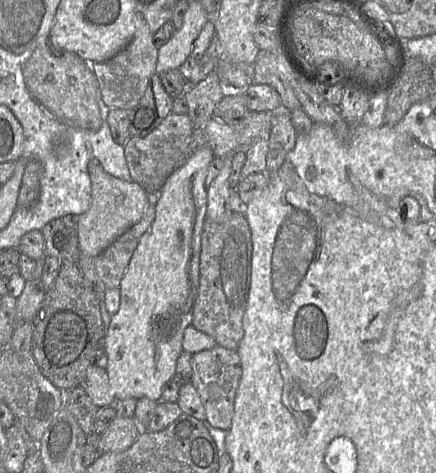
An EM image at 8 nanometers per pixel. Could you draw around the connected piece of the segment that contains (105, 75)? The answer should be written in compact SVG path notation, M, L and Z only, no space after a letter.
M136 15L136 31L130 43L105 62L91 64L101 99L109 109L129 111L138 104L155 74L158 49L169 41L174 32L175 28L168 21L153 34L142 15Z

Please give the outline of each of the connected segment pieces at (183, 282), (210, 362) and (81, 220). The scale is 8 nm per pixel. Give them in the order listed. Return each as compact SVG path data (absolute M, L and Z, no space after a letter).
M203 145L169 175L157 195L155 218L140 237L120 281L120 306L111 317L105 350L108 357L106 372L117 401L143 397L160 401L164 385L175 374L177 360L183 352L184 330L192 322L198 292L201 233L207 209L205 179L214 157L209 145Z
M215 346L192 354L191 384L196 389L206 413L206 421L214 428L229 431L234 415L234 401L242 376L242 366L236 350Z
M96 158L89 160L88 174L91 180L91 203L88 210L78 216L77 235L82 255L96 257L142 218L148 194L136 182L108 174Z

